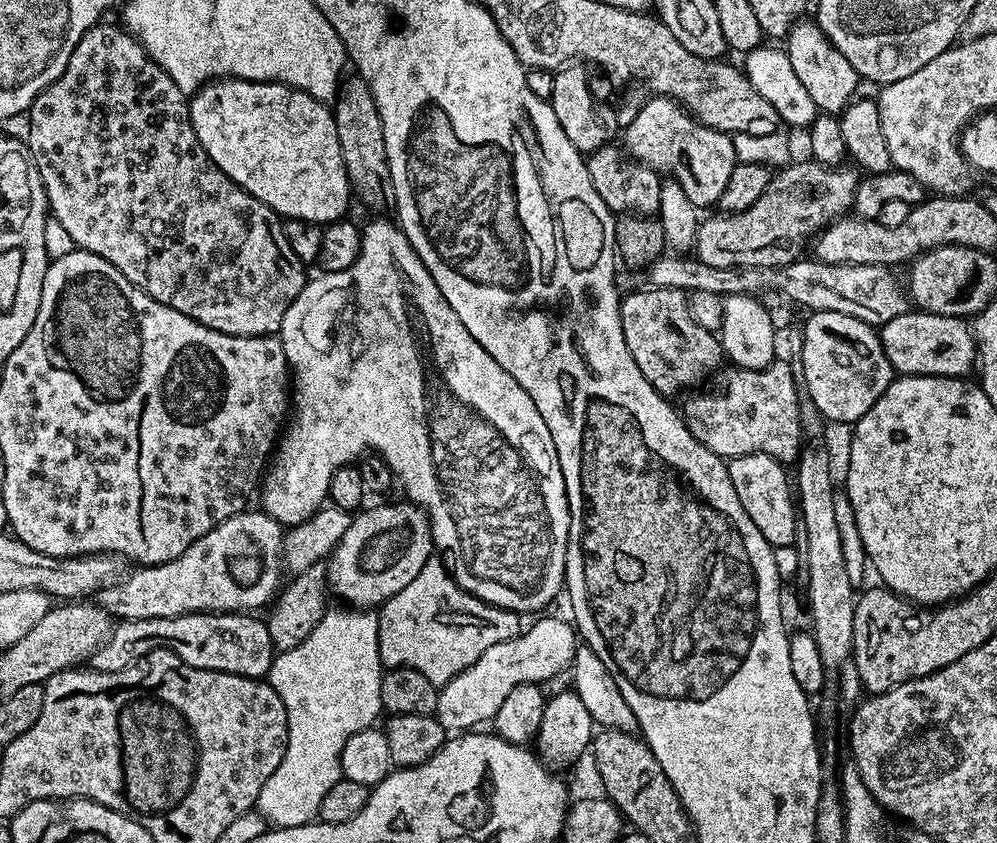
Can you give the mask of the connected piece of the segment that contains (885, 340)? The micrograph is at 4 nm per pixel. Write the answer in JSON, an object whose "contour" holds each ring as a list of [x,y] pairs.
{"contour":[[[909,310],[902,314],[898,314],[898,318],[890,318],[885,324],[879,325],[878,335],[880,338],[880,345],[886,354],[886,358],[890,362],[893,373],[899,374],[900,376],[959,376],[964,378],[969,375],[968,371],[970,371],[971,368],[973,371],[974,365],[977,363],[976,342],[972,338],[969,325],[959,316],[943,316],[942,314],[934,314],[933,312]]]}

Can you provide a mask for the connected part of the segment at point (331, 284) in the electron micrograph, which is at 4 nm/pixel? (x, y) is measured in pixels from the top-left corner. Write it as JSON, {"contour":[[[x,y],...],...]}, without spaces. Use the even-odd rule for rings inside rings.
{"contour":[[[372,218],[368,225],[363,225],[356,261],[346,270],[319,275],[305,283],[298,298],[286,310],[286,318],[282,318],[278,333],[290,369],[290,419],[275,445],[270,467],[262,476],[259,496],[264,503],[261,504],[263,511],[282,526],[300,524],[328,500],[328,487],[338,469],[349,462],[359,461],[367,452],[378,455],[388,463],[399,483],[400,480],[404,483],[404,492],[408,495],[405,497],[428,515],[432,527],[432,547],[444,563],[444,569],[455,578],[458,586],[462,586],[462,590],[474,594],[482,602],[511,612],[527,614],[544,610],[539,608],[546,607],[566,588],[564,571],[570,510],[558,450],[554,450],[554,438],[550,438],[550,426],[546,426],[542,414],[538,414],[538,406],[534,406],[530,394],[526,394],[526,390],[522,390],[522,386],[518,386],[518,382],[514,382],[514,378],[510,378],[510,374],[506,374],[506,370],[502,370],[502,366],[498,366],[498,362],[482,350],[474,334],[462,326],[462,318],[450,310],[450,302],[442,298],[442,290],[438,290],[434,278],[430,278],[430,270],[426,270],[422,258],[418,258],[406,234],[395,223],[387,224],[384,218]]]}

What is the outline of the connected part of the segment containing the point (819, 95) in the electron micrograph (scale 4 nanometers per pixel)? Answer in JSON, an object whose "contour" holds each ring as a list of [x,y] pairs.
{"contour":[[[801,19],[788,31],[786,51],[790,58],[790,66],[794,66],[794,74],[798,74],[798,82],[806,86],[806,94],[814,98],[816,107],[821,113],[839,114],[852,103],[857,95],[856,87],[862,84],[862,78],[854,70],[854,66],[846,62],[843,54],[828,41],[819,23],[809,20]]]}

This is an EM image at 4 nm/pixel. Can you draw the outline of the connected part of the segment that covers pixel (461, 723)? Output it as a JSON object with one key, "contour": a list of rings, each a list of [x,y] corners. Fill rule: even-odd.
{"contour":[[[541,615],[532,625],[525,627],[519,636],[506,642],[489,646],[466,671],[450,682],[446,682],[438,694],[435,718],[445,730],[460,734],[465,730],[484,726],[495,721],[498,709],[510,690],[519,684],[543,685],[544,680],[552,680],[559,672],[567,673],[578,647],[578,633],[567,619]],[[568,623],[568,624],[567,624]]]}

